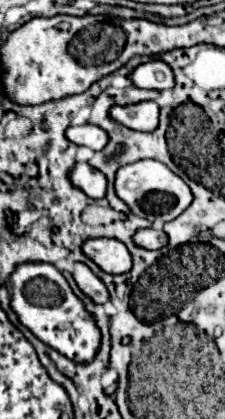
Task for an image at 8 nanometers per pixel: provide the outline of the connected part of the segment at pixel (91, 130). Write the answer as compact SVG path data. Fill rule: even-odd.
M82 124L82 126L70 126L66 132L68 140L72 140L78 146L88 146L92 150L102 150L108 144L106 130L94 126L94 124Z

